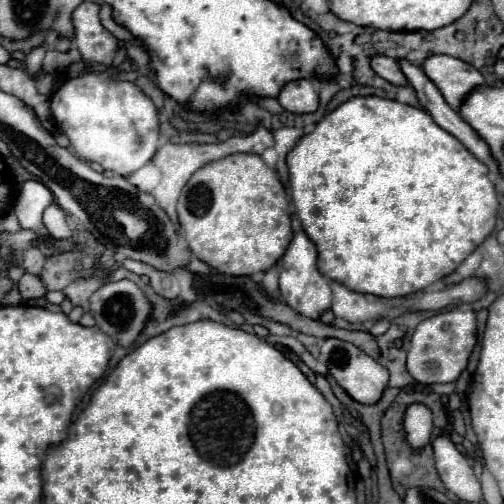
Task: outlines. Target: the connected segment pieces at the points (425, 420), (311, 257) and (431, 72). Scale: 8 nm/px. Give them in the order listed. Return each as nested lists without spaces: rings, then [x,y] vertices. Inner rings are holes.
[[[410,404],[404,414],[404,432],[412,450],[424,448],[432,434],[432,412],[424,404]]]
[[[300,230],[300,232],[294,234],[294,240],[290,242],[286,254],[282,256],[282,272],[280,272],[282,300],[290,308],[294,308],[298,314],[312,318],[312,320],[320,320],[320,316],[330,308],[330,302],[332,302],[330,284],[316,268],[316,254],[318,254],[316,246],[304,234],[304,230]]]
[[[446,54],[430,56],[426,58],[422,68],[426,76],[440,88],[442,96],[456,112],[460,110],[460,100],[464,100],[468,92],[484,84],[484,76],[474,66],[454,56]]]

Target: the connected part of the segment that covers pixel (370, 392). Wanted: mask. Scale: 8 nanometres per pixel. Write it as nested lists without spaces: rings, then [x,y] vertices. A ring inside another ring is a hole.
[[[326,338],[320,346],[320,354],[322,354],[322,362],[330,370],[330,376],[338,382],[340,388],[346,390],[350,398],[354,398],[360,404],[376,404],[382,398],[382,392],[388,384],[388,370],[380,362],[366,356],[354,344],[346,344],[336,338]]]

